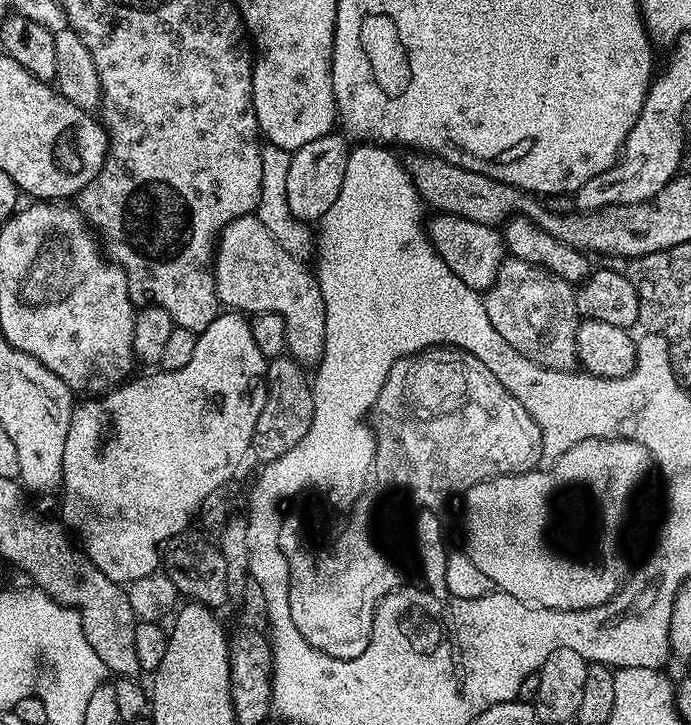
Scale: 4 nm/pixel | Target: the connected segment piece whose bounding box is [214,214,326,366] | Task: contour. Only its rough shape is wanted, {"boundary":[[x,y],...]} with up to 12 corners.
{"boundary":[[257,216],[220,232],[216,299],[277,312],[287,351],[319,365],[326,318],[315,271]]}

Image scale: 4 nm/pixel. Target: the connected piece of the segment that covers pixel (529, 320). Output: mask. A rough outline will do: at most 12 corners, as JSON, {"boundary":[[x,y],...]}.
{"boundary":[[508,258],[482,299],[538,366],[577,367],[576,288]]}

